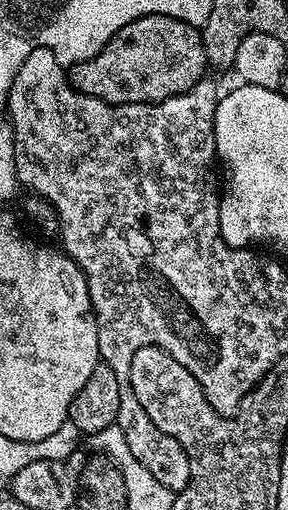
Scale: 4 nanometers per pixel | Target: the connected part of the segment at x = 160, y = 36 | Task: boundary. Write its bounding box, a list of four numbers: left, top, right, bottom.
[67,16,207,104]

